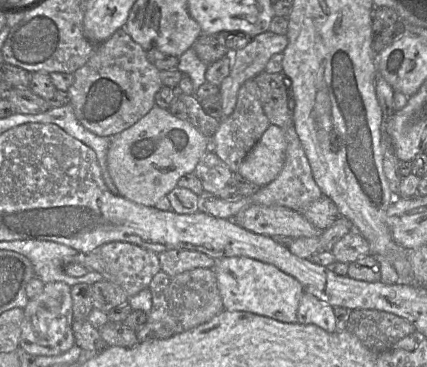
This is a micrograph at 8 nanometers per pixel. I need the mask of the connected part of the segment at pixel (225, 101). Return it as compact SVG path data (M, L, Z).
M267 31L253 37L247 46L233 53L233 67L220 85L221 119L226 119L232 114L241 86L263 72L270 58L283 53L287 45L287 35Z

